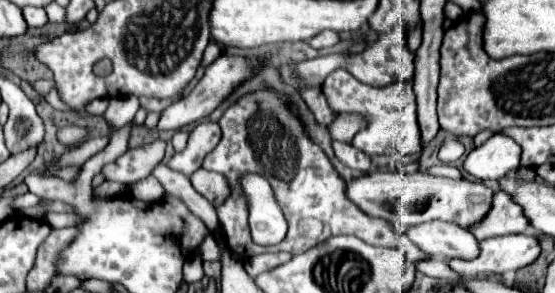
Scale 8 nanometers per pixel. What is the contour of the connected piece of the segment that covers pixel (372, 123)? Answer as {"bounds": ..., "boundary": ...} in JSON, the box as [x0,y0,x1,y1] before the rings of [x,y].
{"bounds":[323,68,421,156],"boundary":[[[337,68],[325,78],[323,94],[333,112],[357,112],[361,118],[365,118],[367,126],[359,130],[351,142],[355,148],[363,150],[365,154],[385,154],[387,150],[395,148],[401,152],[401,156],[407,156],[415,154],[421,146],[421,136],[417,130],[417,102],[411,84],[413,82],[409,80],[375,88],[359,82],[345,68]]]}

